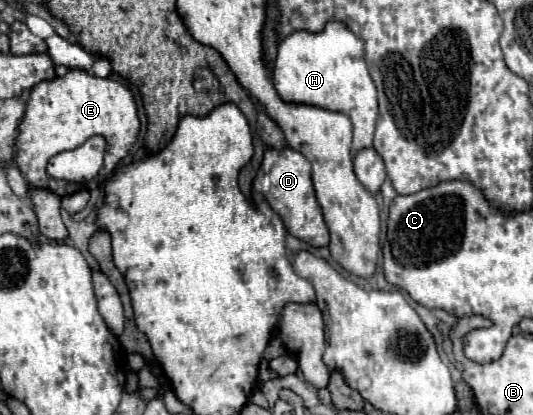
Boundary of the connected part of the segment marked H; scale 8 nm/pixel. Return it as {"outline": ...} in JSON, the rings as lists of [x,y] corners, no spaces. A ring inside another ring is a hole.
{"outline":[[[330,21],[322,33],[296,31],[278,45],[274,63],[274,89],[286,103],[302,103],[346,113],[354,125],[352,155],[372,145],[378,119],[376,87],[364,61],[364,45],[346,25]]]}

